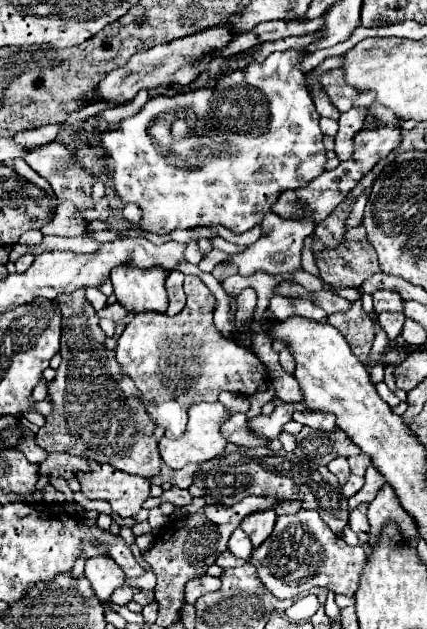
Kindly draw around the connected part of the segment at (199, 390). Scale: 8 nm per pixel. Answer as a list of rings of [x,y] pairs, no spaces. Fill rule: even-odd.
[[[186,275],[184,293],[188,301],[178,315],[138,313],[126,325],[116,345],[120,367],[132,377],[146,405],[146,413],[158,427],[164,427],[164,437],[168,439],[178,439],[184,433],[188,409],[194,403],[218,401],[222,391],[252,395],[268,381],[268,373],[260,359],[232,339],[224,339],[214,327],[212,311],[216,299],[196,275]]]

